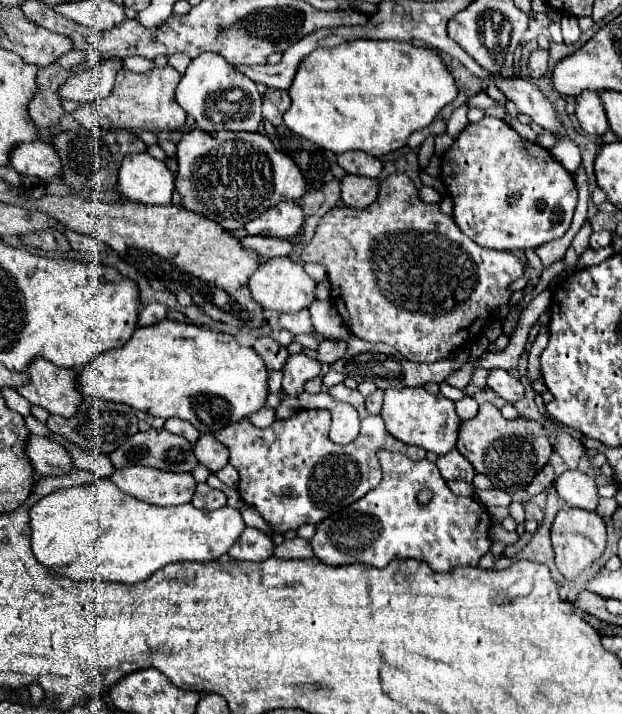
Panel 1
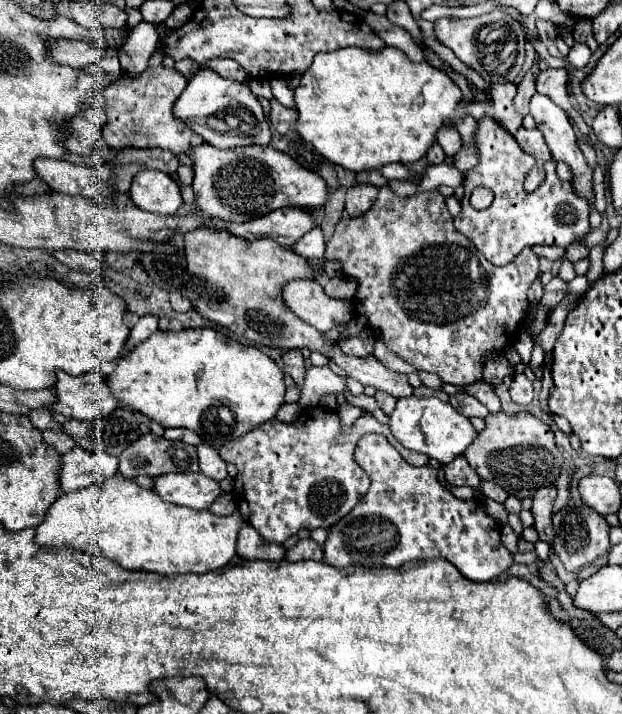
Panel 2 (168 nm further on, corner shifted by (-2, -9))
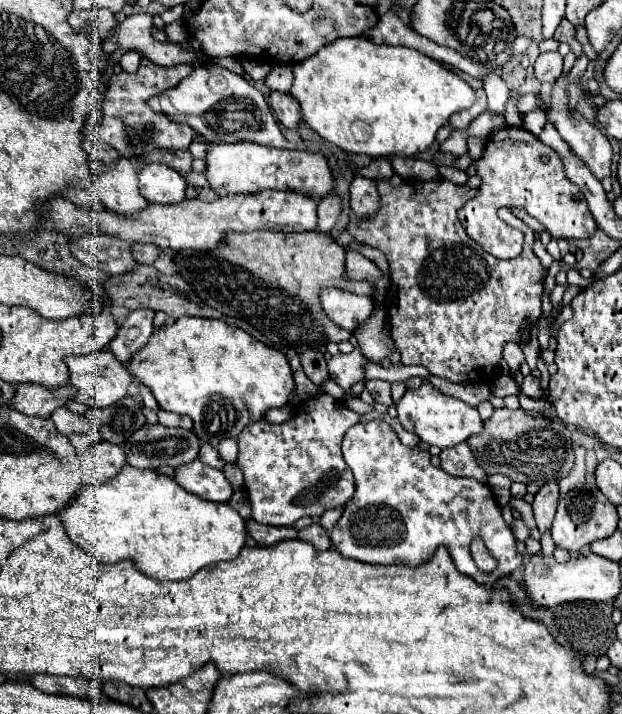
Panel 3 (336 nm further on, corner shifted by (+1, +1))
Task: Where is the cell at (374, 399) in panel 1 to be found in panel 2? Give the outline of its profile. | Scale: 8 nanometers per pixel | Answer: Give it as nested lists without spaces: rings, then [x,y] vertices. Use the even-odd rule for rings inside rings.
[[[376,392],[376,404],[378,404],[378,408],[386,414],[386,416],[390,416],[392,414],[392,410],[394,410],[394,404],[396,404],[396,398],[394,396],[388,396],[388,394],[382,394],[382,392]]]

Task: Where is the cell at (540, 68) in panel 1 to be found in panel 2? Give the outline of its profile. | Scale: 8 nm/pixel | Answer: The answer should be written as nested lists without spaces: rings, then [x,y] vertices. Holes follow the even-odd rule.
[[[548,68],[548,70],[542,70],[536,76],[536,90],[540,94],[550,96],[560,108],[564,108],[570,114],[570,118],[574,120],[580,134],[588,138],[590,130],[588,130],[586,122],[582,120],[580,112],[576,112],[576,108],[572,108],[572,104],[570,104],[570,98],[568,98],[568,92],[566,92],[566,82],[568,82],[568,72],[566,70],[550,70]]]

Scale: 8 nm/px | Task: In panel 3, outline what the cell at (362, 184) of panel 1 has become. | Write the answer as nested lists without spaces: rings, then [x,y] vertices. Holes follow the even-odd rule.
[[[355,176],[349,186],[349,194],[351,194],[351,210],[355,218],[369,218],[377,214],[381,198],[377,192],[377,184],[373,180]]]

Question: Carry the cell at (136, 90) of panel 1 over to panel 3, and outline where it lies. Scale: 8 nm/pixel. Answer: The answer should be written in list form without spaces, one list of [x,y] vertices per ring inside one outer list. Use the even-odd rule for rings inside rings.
[[[149,58],[141,60],[141,66],[137,72],[119,72],[111,76],[107,94],[105,94],[105,104],[103,104],[103,120],[99,124],[99,136],[105,144],[113,146],[119,150],[121,156],[125,158],[137,158],[145,154],[147,150],[155,148],[165,148],[165,150],[187,150],[189,144],[193,142],[195,132],[189,126],[175,124],[171,122],[165,114],[153,112],[151,106],[147,104],[151,96],[161,94],[169,88],[175,88],[185,76],[189,76],[193,70],[191,64],[179,64],[179,66],[159,66],[151,62]]]

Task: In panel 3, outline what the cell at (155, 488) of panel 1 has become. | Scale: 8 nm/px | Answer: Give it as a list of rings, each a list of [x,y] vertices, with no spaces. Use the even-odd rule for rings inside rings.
[[[199,458],[195,462],[189,462],[187,466],[179,466],[175,470],[175,480],[187,492],[193,492],[205,500],[229,502],[229,498],[233,496],[233,486],[225,478],[225,474],[203,464]]]

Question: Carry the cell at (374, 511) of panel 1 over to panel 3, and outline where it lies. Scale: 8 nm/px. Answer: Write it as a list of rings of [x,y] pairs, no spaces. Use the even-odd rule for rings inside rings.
[[[383,420],[359,422],[351,426],[343,438],[343,458],[355,474],[355,494],[345,506],[343,516],[331,530],[333,546],[347,558],[369,562],[369,564],[405,564],[421,566],[431,560],[439,546],[445,546],[459,572],[473,578],[477,584],[493,584],[501,576],[515,572],[523,564],[523,556],[517,552],[517,540],[511,528],[501,518],[501,508],[491,488],[475,478],[457,478],[431,464],[431,454],[419,448],[407,448],[397,438],[395,430]],[[475,536],[481,536],[487,550],[499,560],[495,572],[485,574],[477,568],[471,558],[469,544]]]

